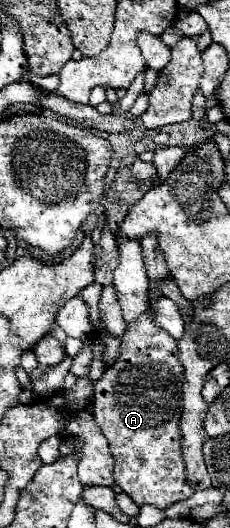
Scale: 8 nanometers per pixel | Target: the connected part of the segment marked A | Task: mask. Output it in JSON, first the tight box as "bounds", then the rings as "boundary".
{"bounds":[94,312,196,510],"boundary":[[[148,312],[126,326],[122,340],[116,364],[94,384],[94,418],[116,460],[116,484],[138,506],[152,504],[164,510],[196,492],[184,478],[184,460],[180,450],[184,368],[178,360],[176,340],[154,326]]]}

